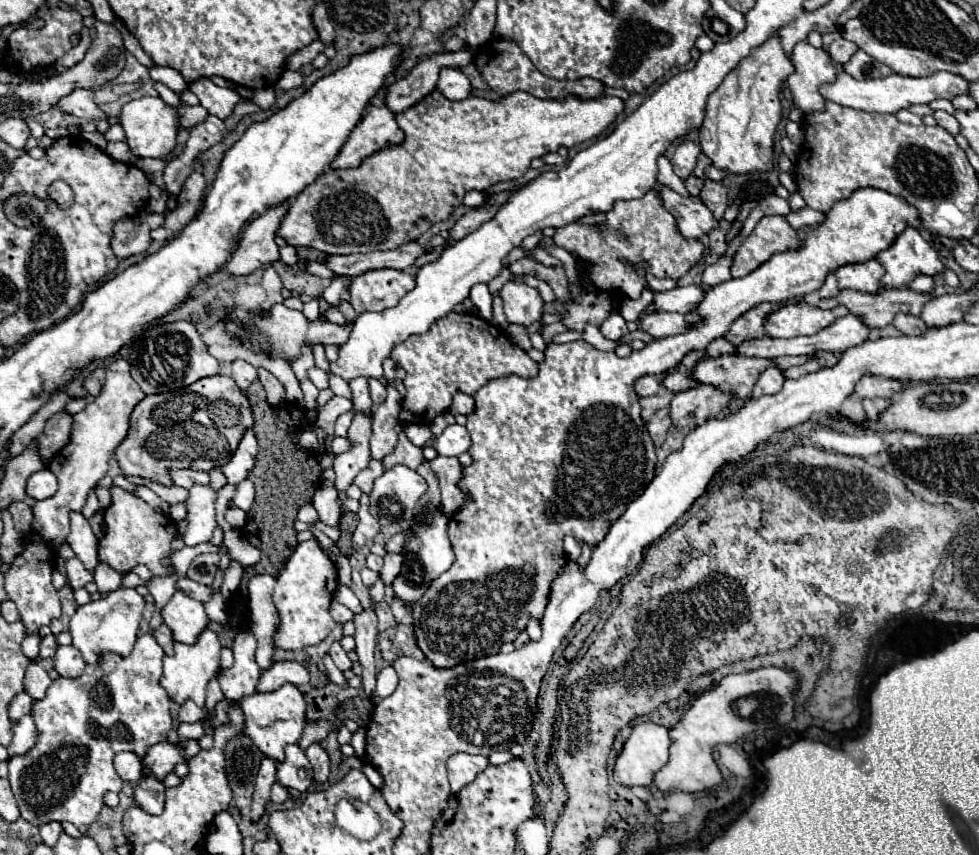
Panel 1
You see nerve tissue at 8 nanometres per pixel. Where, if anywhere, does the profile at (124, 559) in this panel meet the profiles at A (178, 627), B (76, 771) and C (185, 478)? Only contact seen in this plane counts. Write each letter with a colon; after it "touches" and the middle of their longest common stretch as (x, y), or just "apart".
A: apart
B: touches (167, 575)
C: apart

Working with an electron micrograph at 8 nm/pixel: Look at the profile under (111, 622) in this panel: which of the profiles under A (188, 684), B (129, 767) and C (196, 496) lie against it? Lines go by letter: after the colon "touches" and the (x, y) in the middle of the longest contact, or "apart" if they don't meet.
A: apart
B: apart
C: apart

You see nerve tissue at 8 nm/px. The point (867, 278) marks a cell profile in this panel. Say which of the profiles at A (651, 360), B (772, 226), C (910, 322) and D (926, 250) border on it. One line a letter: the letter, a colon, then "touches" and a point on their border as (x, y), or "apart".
A: touches (855, 263)
B: apart
C: apart
D: touches (883, 269)

